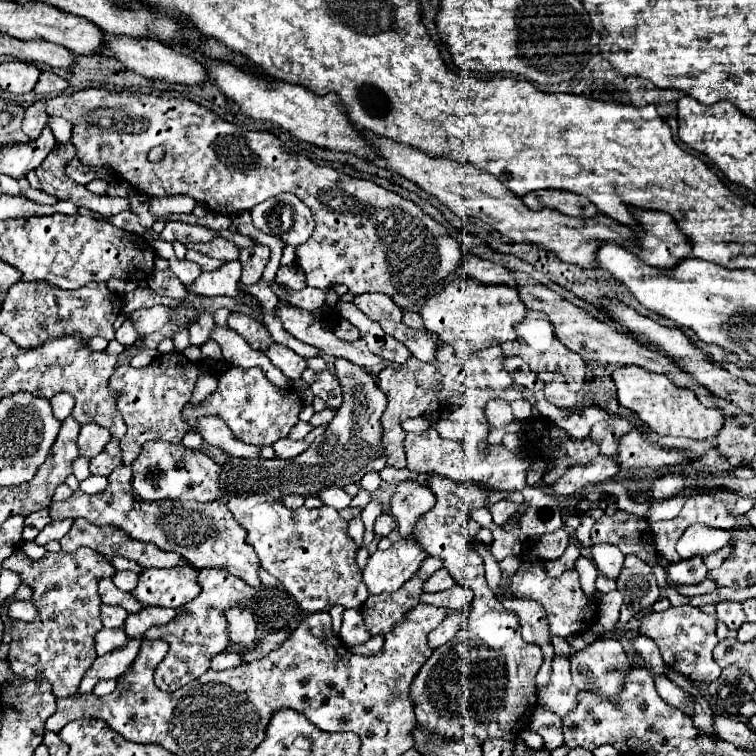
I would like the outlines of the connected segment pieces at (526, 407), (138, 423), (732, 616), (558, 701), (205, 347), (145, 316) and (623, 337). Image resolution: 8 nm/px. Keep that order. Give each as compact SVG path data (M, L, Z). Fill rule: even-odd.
M514 400L514 402L510 402L510 406L512 406L512 412L518 420L526 420L532 414L532 406L526 400Z
M166 354L158 356L154 364L142 370L132 366L118 366L114 370L110 378L110 388L120 394L118 410L128 426L126 436L120 440L124 464L132 464L138 458L142 444L148 440L164 440L172 444L182 442L182 438L190 430L190 424L182 418L182 410L192 398L192 390L200 374L200 368L202 366L198 362L188 362L180 354Z
M718 602L716 604L716 616L730 628L730 630L738 630L744 622L744 610L740 602Z
M556 654L552 658L552 674L548 686L538 690L538 704L548 712L558 716L566 716L576 708L576 694L572 676L570 676L570 658Z
M208 340L208 342L206 342L206 344L202 344L200 348L202 348L202 358L204 358L204 360L218 362L222 359L222 351L218 345L218 342Z
M152 306L148 310L136 310L128 318L132 320L134 328L144 336L162 328L172 318L172 310L166 306Z
M512 272L512 274L514 274L514 282L516 282L516 288L520 292L520 300L524 302L524 306L528 310L546 312L548 318L550 318L550 322L552 322L552 326L554 326L556 338L568 350L580 354L584 360L594 360L594 362L604 362L604 364L614 364L616 366L632 366L634 364L634 366L646 368L648 372L656 372L656 374L668 376L678 388L692 390L700 400L714 398L714 394L710 394L708 388L702 388L702 384L698 384L696 380L690 380L690 376L686 376L686 372L678 370L678 366L668 356L662 356L662 352L654 352L648 346L644 346L638 340L634 340L632 336L618 332L618 328L616 328L614 322L602 322L602 320L592 318L588 312L584 312L576 304L564 300L562 296L558 296L550 288L542 286L538 280L534 280L532 276L528 276L524 272Z

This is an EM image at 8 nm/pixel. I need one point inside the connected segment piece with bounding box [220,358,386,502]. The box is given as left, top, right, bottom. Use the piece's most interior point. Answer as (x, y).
(351, 446)

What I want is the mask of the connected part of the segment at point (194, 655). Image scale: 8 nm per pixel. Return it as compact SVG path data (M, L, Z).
M200 570L198 584L202 586L202 592L196 600L188 602L182 610L182 614L172 620L166 626L156 626L146 632L148 640L166 640L170 650L166 658L158 664L154 672L156 686L166 692L174 692L188 682L196 680L210 668L210 660L214 654L220 654L228 648L228 622L224 620L224 610L230 606L250 606L254 588L250 588L244 580L238 580L236 576L230 576L226 570Z

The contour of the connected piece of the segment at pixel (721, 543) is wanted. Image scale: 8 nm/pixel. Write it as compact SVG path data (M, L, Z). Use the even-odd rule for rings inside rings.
M692 524L680 536L676 550L682 560L688 560L694 556L704 556L704 554L716 552L716 550L728 546L730 540L732 540L730 530L710 528L706 524Z

